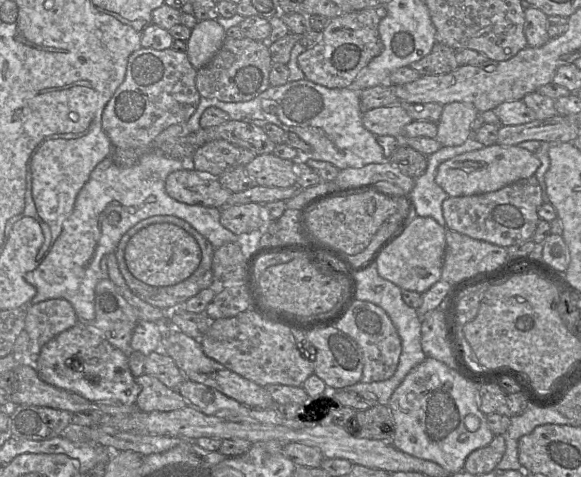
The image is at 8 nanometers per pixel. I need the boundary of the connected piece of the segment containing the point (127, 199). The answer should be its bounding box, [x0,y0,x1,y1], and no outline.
[24,151,237,321]

